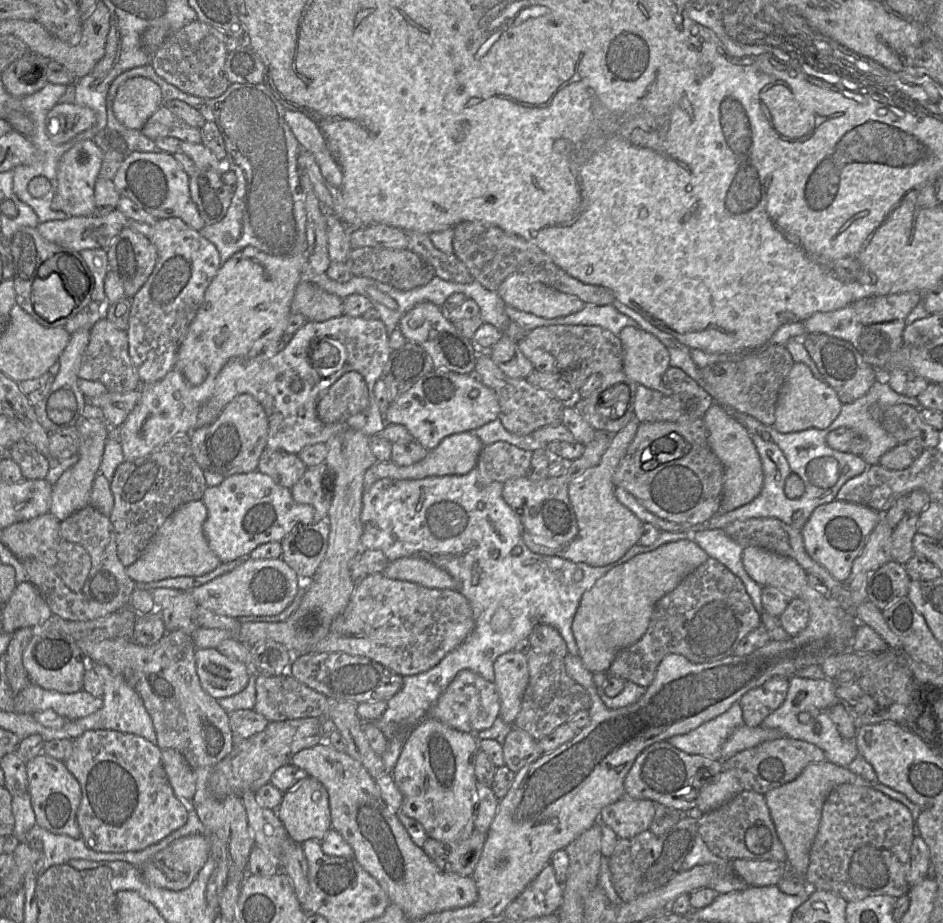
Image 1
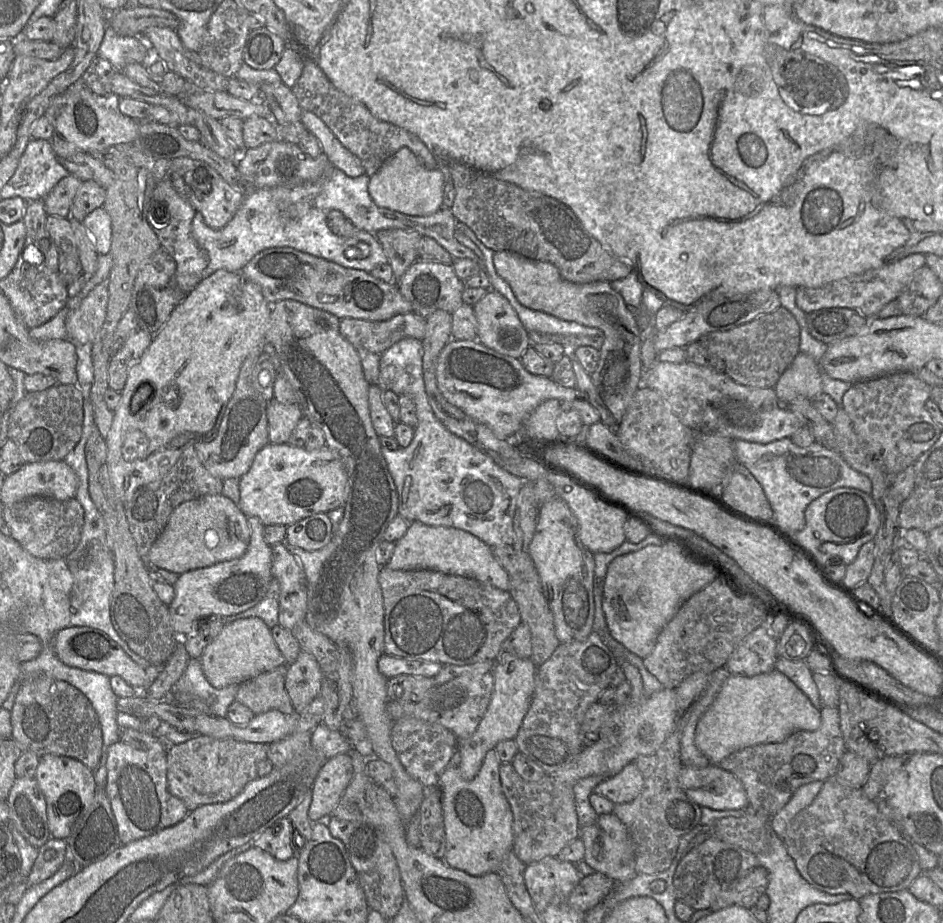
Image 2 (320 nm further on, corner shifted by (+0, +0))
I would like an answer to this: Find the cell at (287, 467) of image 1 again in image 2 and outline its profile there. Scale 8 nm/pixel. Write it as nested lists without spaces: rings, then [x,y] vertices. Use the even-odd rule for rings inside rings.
[[[273,397],[267,403],[266,417],[269,442],[273,444],[287,443],[302,417],[302,409],[297,403],[284,404]]]

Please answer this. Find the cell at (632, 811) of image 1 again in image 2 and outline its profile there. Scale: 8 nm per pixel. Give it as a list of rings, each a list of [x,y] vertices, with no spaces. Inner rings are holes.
[[[634,762],[626,765],[618,774],[606,778],[594,789],[594,793],[601,795],[615,805],[629,803],[642,792],[645,779]]]

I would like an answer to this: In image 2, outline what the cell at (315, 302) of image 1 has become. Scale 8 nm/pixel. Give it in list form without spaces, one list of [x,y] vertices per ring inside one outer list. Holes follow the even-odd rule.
[[[291,247],[265,249],[255,255],[240,272],[260,287],[270,305],[292,299],[327,311],[339,319],[350,317],[371,321],[383,321],[413,311],[411,302],[399,290],[399,282],[386,282],[364,270],[345,268]]]

